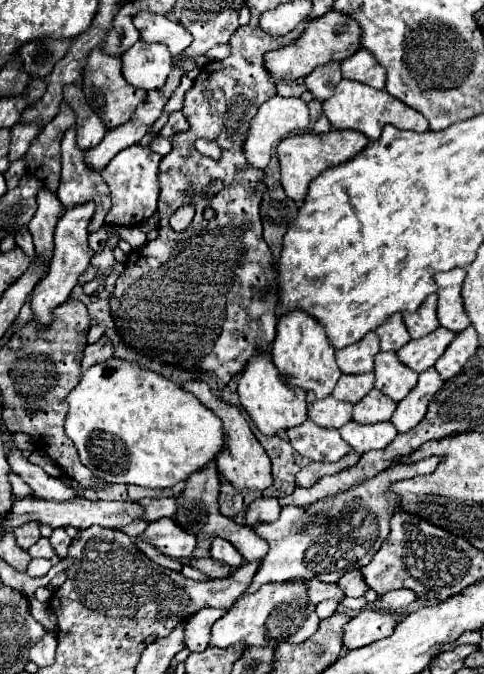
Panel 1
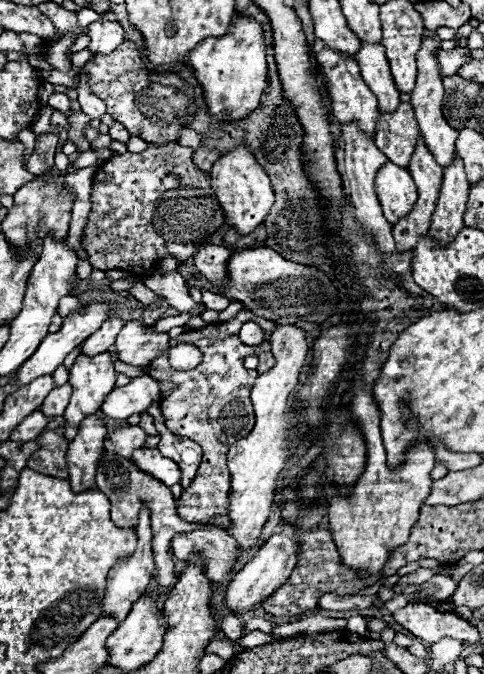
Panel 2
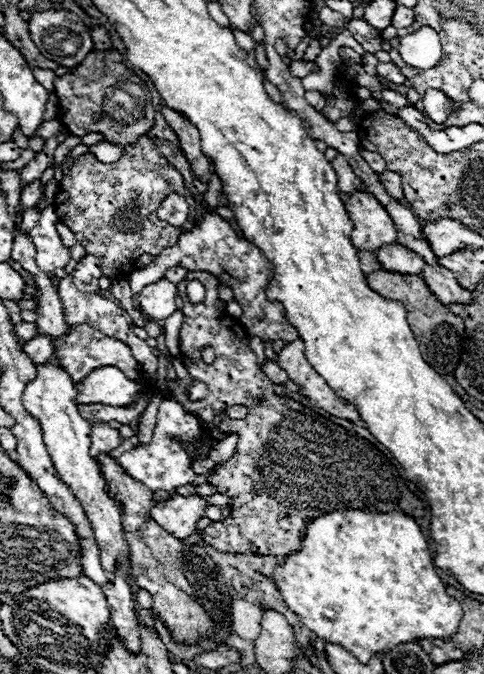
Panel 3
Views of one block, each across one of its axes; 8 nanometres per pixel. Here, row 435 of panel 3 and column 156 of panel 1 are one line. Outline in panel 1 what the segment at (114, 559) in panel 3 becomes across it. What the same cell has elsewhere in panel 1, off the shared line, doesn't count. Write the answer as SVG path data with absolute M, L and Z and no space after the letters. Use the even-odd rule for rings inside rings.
M138 40L122 54L122 74L134 88L160 90L172 72L172 56L164 44Z

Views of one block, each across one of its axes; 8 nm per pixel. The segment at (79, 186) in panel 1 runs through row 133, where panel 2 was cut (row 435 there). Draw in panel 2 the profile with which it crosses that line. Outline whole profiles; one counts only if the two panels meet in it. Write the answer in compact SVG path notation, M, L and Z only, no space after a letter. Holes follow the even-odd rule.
M104 352L100 356L84 356L80 354L76 358L76 362L72 364L70 368L70 374L68 374L68 382L72 384L72 398L70 398L70 404L66 406L66 412L64 412L64 418L66 422L70 424L66 430L66 438L72 440L76 434L78 434L78 426L80 422L90 416L90 414L96 414L100 404L104 402L104 398L108 396L108 392L114 390L114 382L116 382L116 372L114 372L114 366L112 366L112 360L110 360L110 354Z

